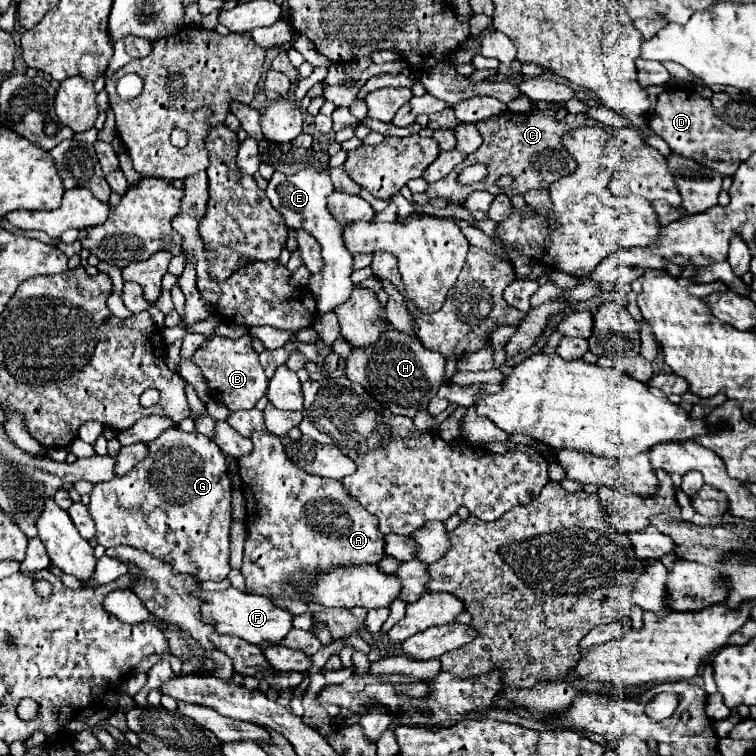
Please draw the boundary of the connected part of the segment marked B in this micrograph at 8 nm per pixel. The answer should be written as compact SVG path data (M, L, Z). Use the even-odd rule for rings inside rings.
M244 334L236 340L212 336L192 354L192 362L202 370L204 378L208 380L210 396L232 412L256 406L256 402L264 396L268 388L268 378L258 362L258 352L252 347L250 334Z

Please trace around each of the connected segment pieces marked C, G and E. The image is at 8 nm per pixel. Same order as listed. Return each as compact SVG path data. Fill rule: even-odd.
M506 110L498 116L490 116L482 122L478 122L476 126L478 126L478 132L484 138L482 146L474 154L466 156L466 160L462 164L458 164L448 176L444 176L442 180L430 184L428 190L426 190L426 194L430 198L446 198L446 200L452 200L456 204L464 204L468 194L474 190L474 184L472 186L462 186L462 184L456 182L456 176L466 166L472 166L472 164L486 164L488 166L488 176L482 182L478 182L476 188L486 190L494 196L498 192L502 192L500 188L496 188L496 180L504 174L514 176L514 180L516 180L512 188L504 190L504 194L508 194L508 196L524 196L532 188L548 190L556 180L574 174L574 170L578 166L576 160L572 158L572 154L560 142L562 136L568 130L576 128L576 126L602 126L602 124L588 118L586 114L566 114L566 118L556 120L554 110L536 110L536 112L528 112L528 114L516 114L516 112ZM568 120L572 120L572 122L568 124Z
M170 428L168 432L164 432L164 436L158 436L154 442L150 442L150 456L144 458L144 462L140 462L136 468L132 468L132 472L128 472L126 476L120 476L116 480L110 480L110 482L94 484L88 506L92 519L96 520L96 532L98 532L96 542L102 544L104 548L126 544L126 546L132 546L138 550L146 550L154 558L160 558L160 560L172 564L174 572L186 572L186 574L198 576L200 580L224 580L230 572L230 562L228 562L228 558L230 558L230 542L228 542L228 536L230 536L230 494L232 492L230 492L230 480L228 480L228 472L226 472L226 460L222 456L220 448L200 432L188 434L188 432L182 432L180 428Z
M316 150L310 152L310 160L304 170L292 174L292 176L274 172L274 176L266 188L266 196L270 198L272 206L282 214L286 226L302 228L302 230L310 232L322 246L324 268L322 268L322 272L312 276L308 282L308 288L310 288L312 296L316 298L316 308L318 308L320 316L326 312L332 312L336 306L344 304L354 290L354 282L350 278L352 252L348 252L348 248L344 248L344 242L340 236L340 224L332 218L332 214L326 208L326 198L332 194L332 190L334 190L334 182L330 178L330 166L324 166L320 162L320 158L316 156Z

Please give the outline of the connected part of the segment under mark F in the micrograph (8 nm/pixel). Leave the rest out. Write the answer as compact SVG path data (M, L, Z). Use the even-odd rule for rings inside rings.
M228 588L222 592L206 592L206 596L200 596L204 602L204 620L210 624L216 624L216 630L220 634L232 634L238 636L250 644L258 646L272 646L280 644L286 634L294 628L292 626L292 614L286 608L276 606L270 598L266 596L252 596L244 594L236 588Z

